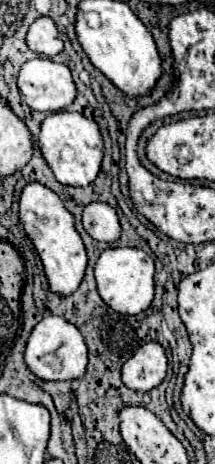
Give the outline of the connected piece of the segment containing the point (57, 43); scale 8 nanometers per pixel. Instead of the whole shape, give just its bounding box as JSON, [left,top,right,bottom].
[26,16,64,56]

